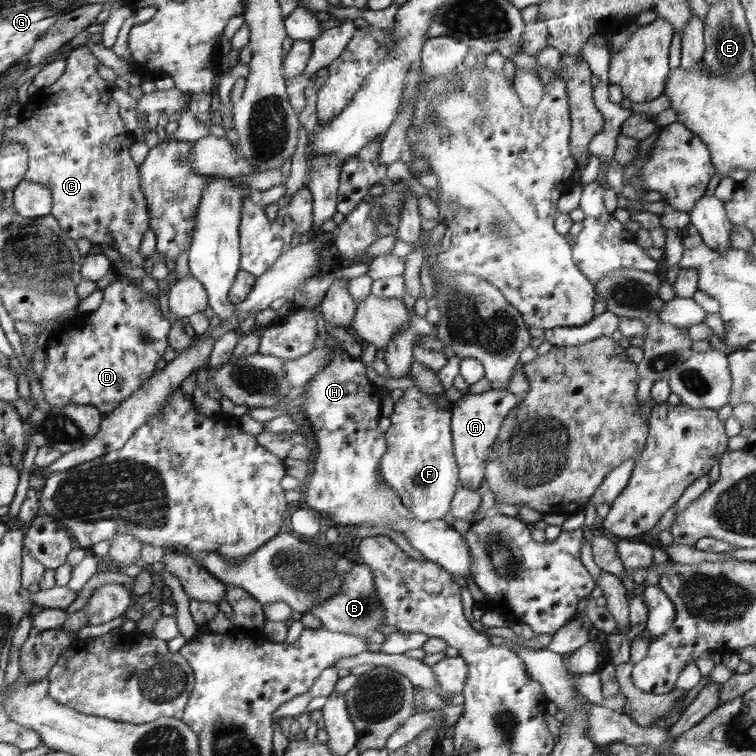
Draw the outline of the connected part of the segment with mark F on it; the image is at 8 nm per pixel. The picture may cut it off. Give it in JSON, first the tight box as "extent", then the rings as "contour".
{"extent":[379,387,461,523],"contour":[[[413,387],[404,389],[404,394],[395,402],[389,418],[391,426],[386,431],[389,449],[381,460],[381,470],[379,470],[381,480],[400,495],[402,505],[410,509],[410,517],[425,523],[444,518],[447,512],[451,512],[453,498],[461,483],[460,467],[456,463],[454,445],[452,445],[452,406],[442,410],[442,406],[438,407],[437,399],[433,395],[423,394],[417,387]]]}

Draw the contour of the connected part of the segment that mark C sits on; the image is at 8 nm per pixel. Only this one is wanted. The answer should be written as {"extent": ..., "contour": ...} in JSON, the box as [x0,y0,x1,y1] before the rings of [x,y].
{"extent":[1,46,152,272],"contour":[[[88,46],[72,49],[66,57],[66,68],[62,76],[54,84],[38,89],[34,100],[30,100],[25,105],[25,110],[20,112],[18,120],[17,126],[4,127],[1,144],[12,140],[25,147],[29,153],[29,164],[24,180],[48,188],[53,199],[50,215],[67,232],[69,238],[83,238],[93,245],[106,244],[118,250],[126,262],[114,264],[117,272],[122,272],[124,266],[140,267],[149,262],[141,252],[141,245],[152,222],[141,178],[138,178],[138,164],[132,155],[136,139],[132,132],[126,130],[118,114],[118,104],[112,100],[104,80],[98,76],[96,58],[90,54]]]}

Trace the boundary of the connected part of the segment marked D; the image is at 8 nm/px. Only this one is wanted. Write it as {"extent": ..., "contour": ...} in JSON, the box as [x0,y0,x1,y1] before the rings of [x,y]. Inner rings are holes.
{"extent":[40,275,172,415],"contour":[[[122,275],[102,292],[103,299],[98,309],[78,315],[72,324],[67,324],[67,328],[57,329],[49,335],[43,349],[46,365],[40,384],[44,400],[51,406],[92,405],[103,415],[113,412],[118,404],[133,396],[154,376],[156,362],[165,356],[162,352],[169,348],[169,333],[172,329],[170,320],[162,315],[160,305],[152,300],[149,293],[132,284],[128,276]]]}

